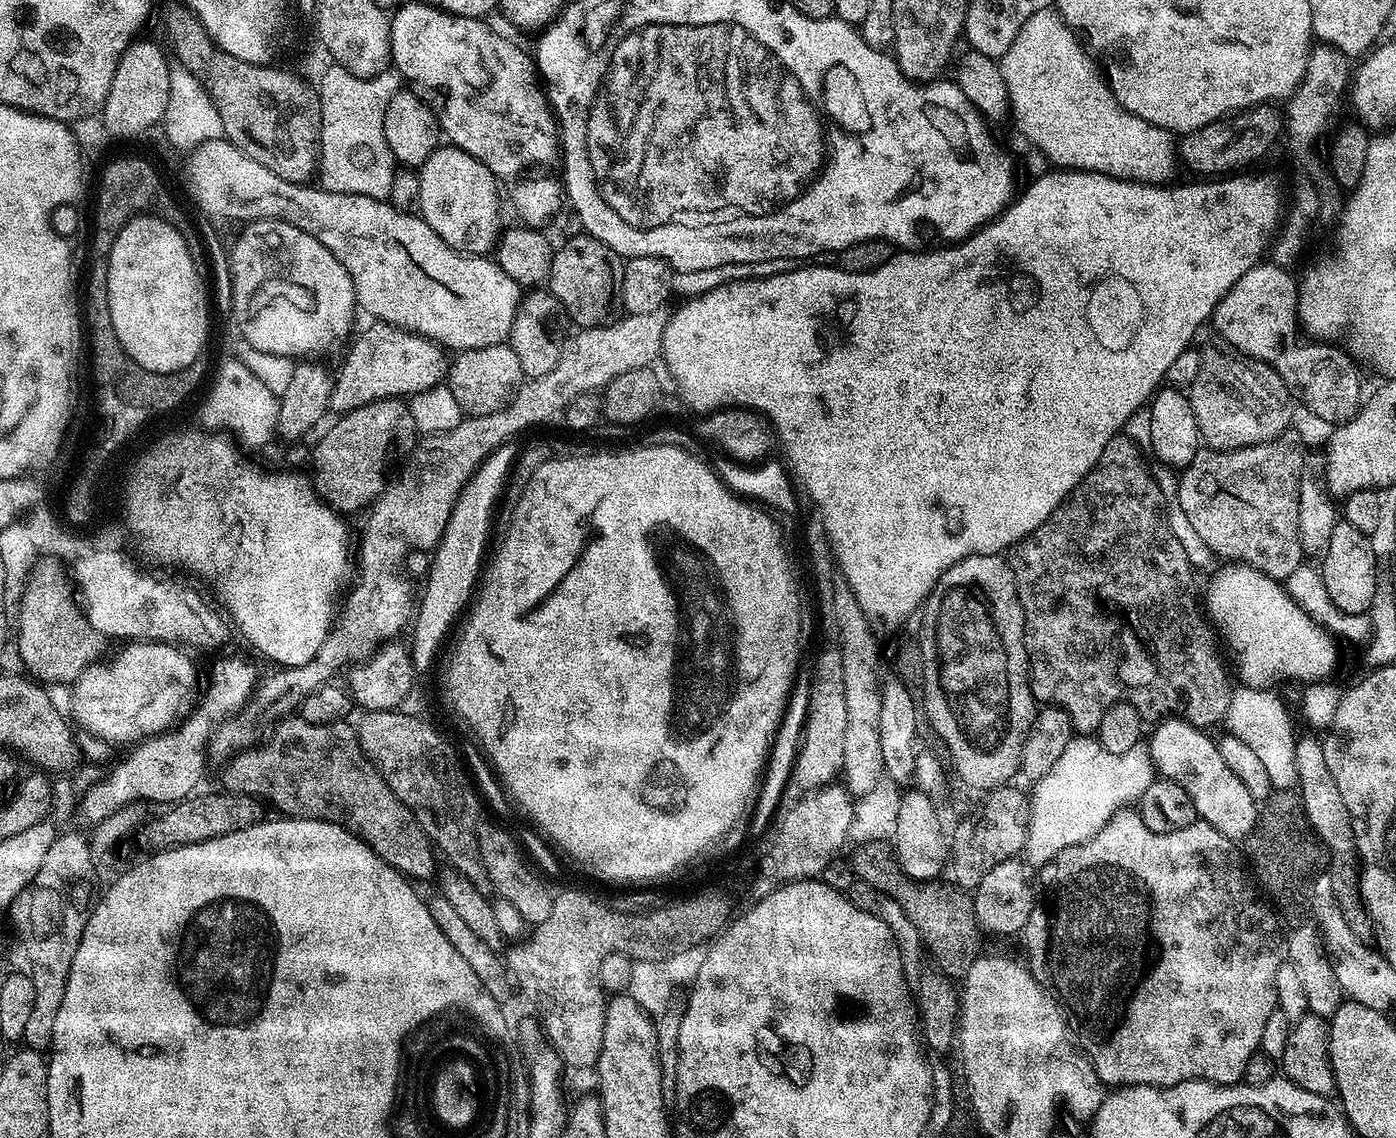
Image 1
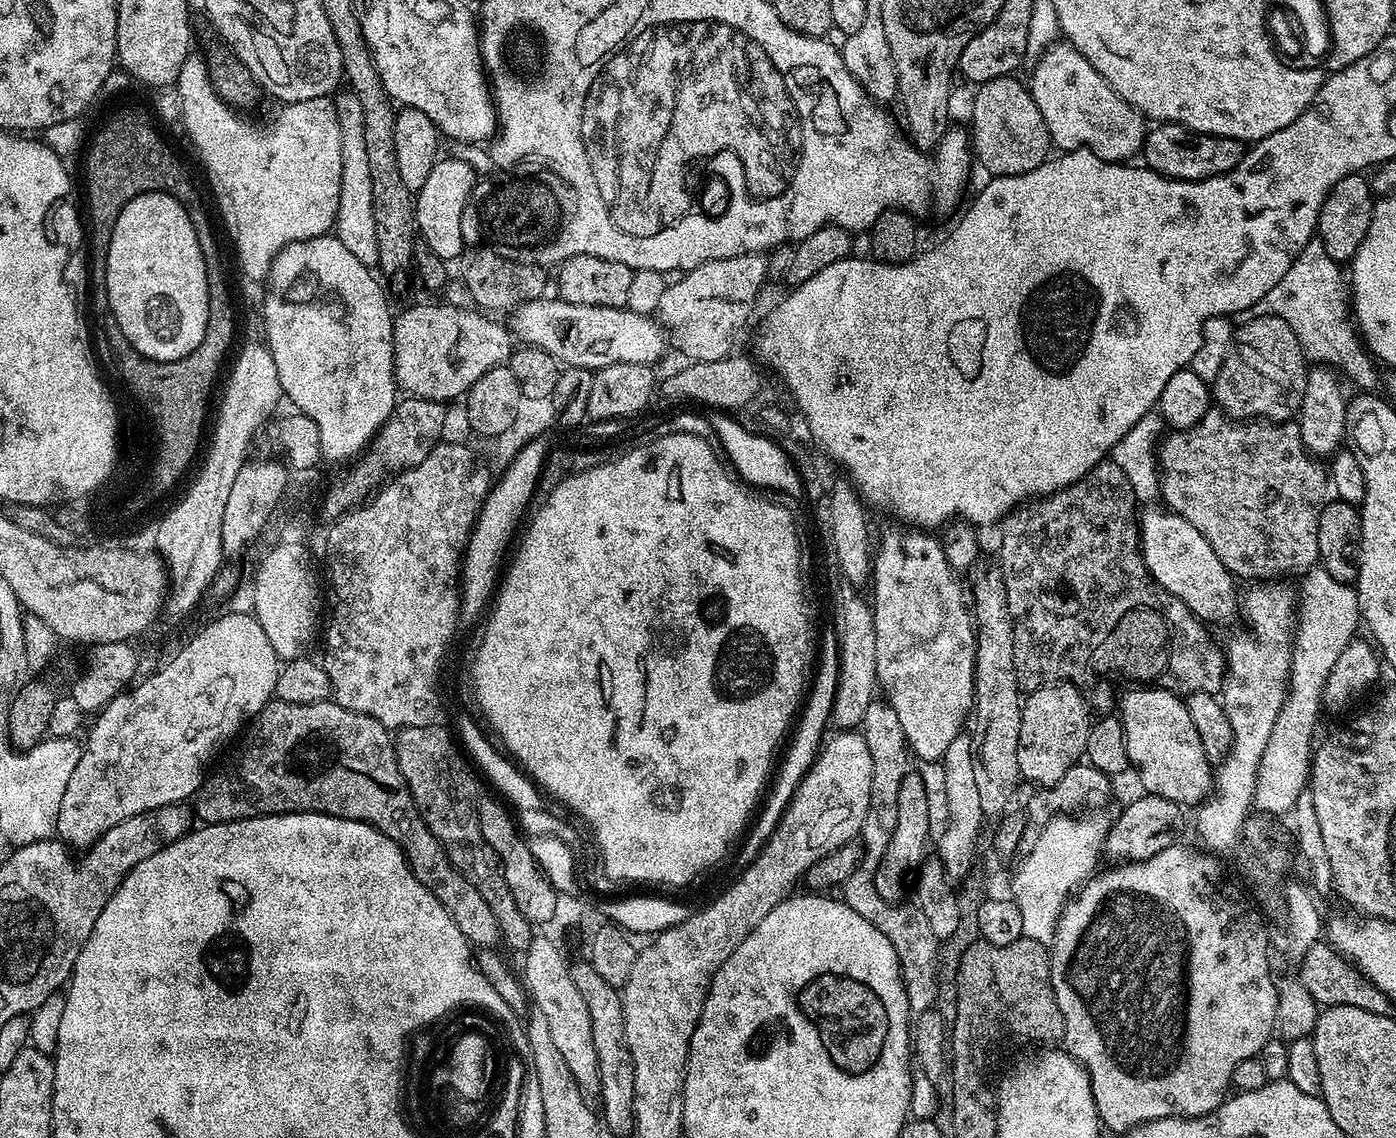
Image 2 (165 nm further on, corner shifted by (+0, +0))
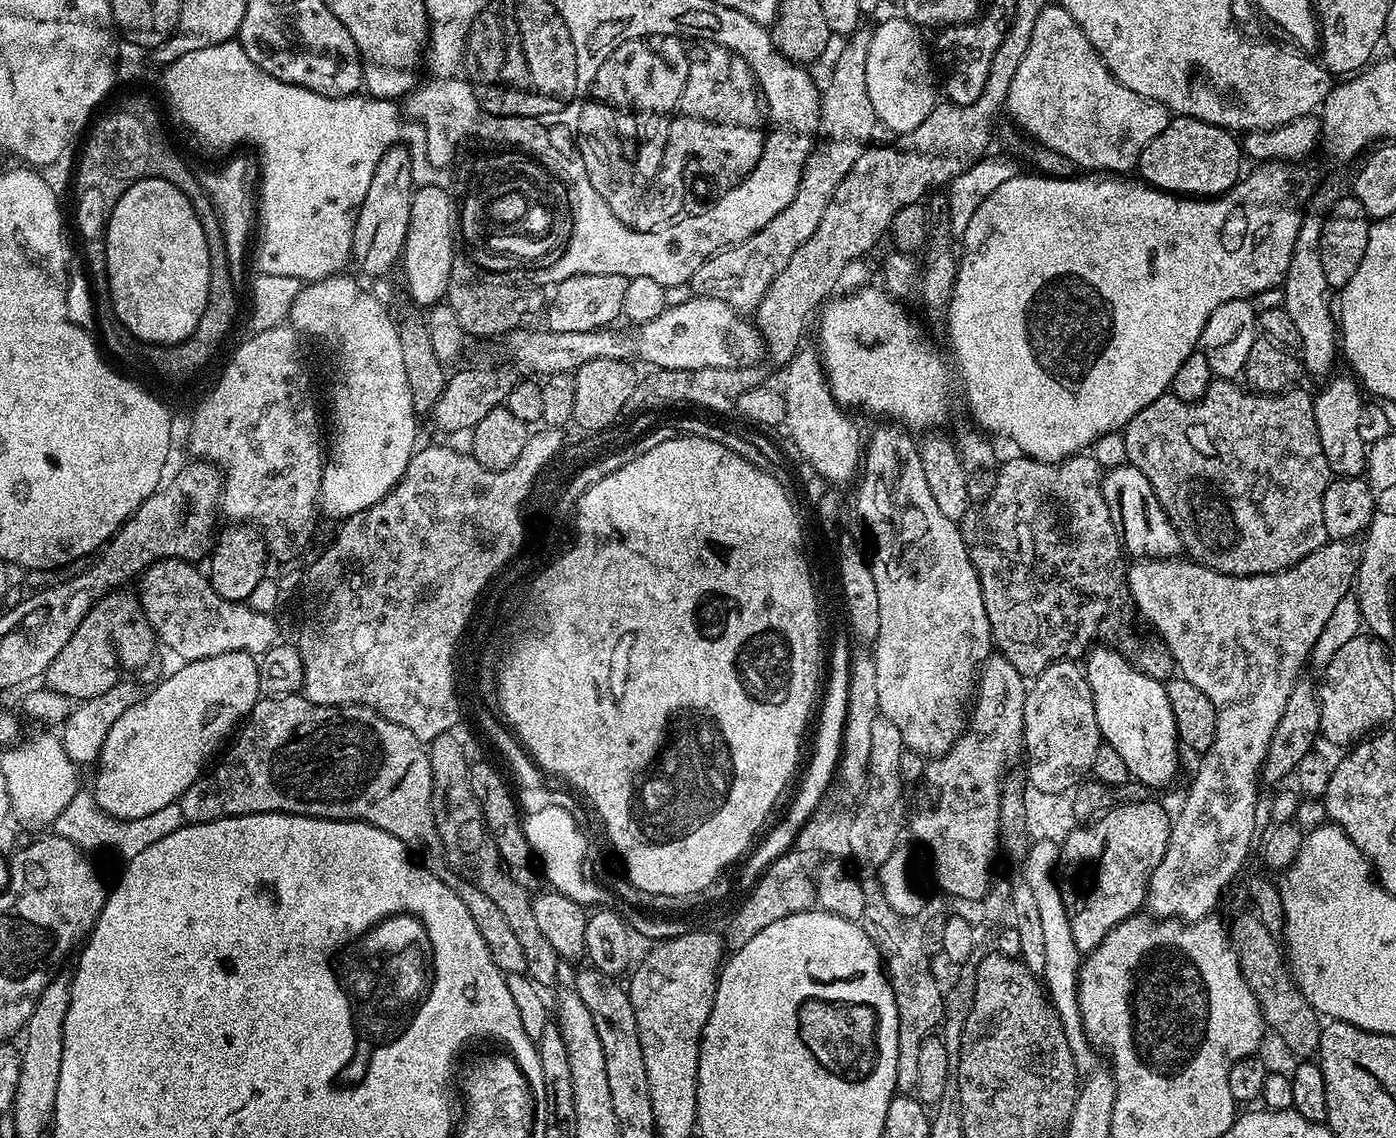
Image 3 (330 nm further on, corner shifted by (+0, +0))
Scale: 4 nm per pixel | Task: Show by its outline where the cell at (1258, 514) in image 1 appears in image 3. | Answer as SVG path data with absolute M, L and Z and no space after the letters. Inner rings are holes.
M1216 378L1206 390L1204 397L1195 400L1193 404L1187 404L1176 396L1165 394L1150 402L1146 410L1138 410L1138 414L1134 414L1134 418L1130 418L1128 425L1122 429L1128 455L1127 463L1133 464L1138 470L1142 470L1142 474L1146 474L1146 478L1150 478L1150 486L1158 502L1162 502L1162 510L1166 510L1168 520L1178 534L1181 549L1197 564L1204 564L1208 568L1231 576L1257 576L1281 572L1306 558L1306 554L1314 554L1314 550L1328 543L1326 521L1322 518L1322 498L1334 473L1326 462L1326 454L1322 454L1322 438L1318 438L1318 426L1314 422L1314 396L1311 391L1303 392L1300 386L1293 386L1283 392L1269 394L1253 392L1244 386L1239 388L1236 383L1235 379Z

